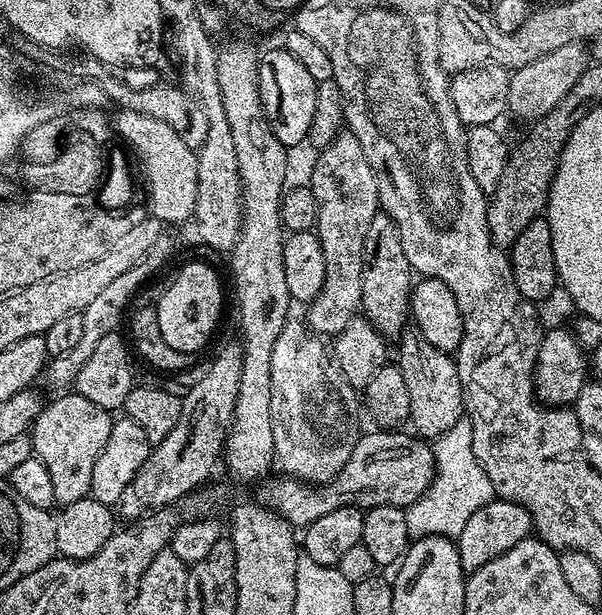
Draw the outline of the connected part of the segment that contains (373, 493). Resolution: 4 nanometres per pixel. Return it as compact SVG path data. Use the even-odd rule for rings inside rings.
M404 430L365 431L357 440L346 466L325 484L305 484L295 476L280 474L277 480L267 481L263 499L269 508L286 518L297 530L310 527L322 514L342 506L356 506L365 510L374 506L398 506L407 509L430 486L436 473L433 445L427 439L407 436Z

